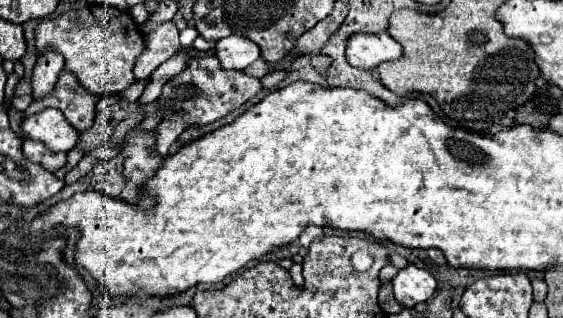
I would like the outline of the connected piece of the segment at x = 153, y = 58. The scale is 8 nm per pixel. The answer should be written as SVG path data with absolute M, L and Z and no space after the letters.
M172 20L156 26L150 32L144 30L144 24L138 24L138 28L142 28L142 36L146 36L146 52L142 52L138 64L134 64L134 76L136 80L148 80L162 62L180 50L178 28Z

